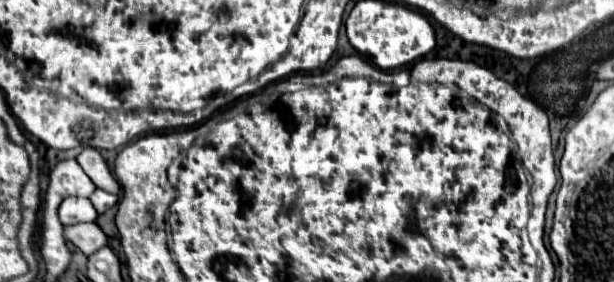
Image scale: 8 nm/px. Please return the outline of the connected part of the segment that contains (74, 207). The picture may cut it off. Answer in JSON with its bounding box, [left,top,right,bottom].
[58,197,98,225]

